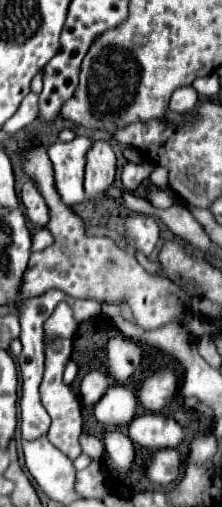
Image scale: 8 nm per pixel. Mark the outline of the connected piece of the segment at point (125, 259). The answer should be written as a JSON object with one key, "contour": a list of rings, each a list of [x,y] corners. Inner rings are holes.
{"contour":[[[42,143],[30,145],[22,151],[22,171],[40,195],[44,197],[50,221],[46,229],[52,233],[54,243],[46,247],[44,251],[30,255],[30,265],[26,269],[26,297],[34,297],[34,293],[44,293],[46,289],[60,289],[64,293],[70,293],[72,297],[84,297],[84,299],[118,299],[128,297],[132,313],[144,329],[156,329],[166,325],[168,321],[178,319],[182,311],[186,309],[188,297],[178,287],[174,287],[170,281],[164,281],[164,277],[150,275],[142,269],[142,265],[120,249],[110,237],[86,237],[82,235],[82,219],[72,211],[70,205],[62,203],[56,187],[54,187],[54,169],[48,159],[46,147]]]}

